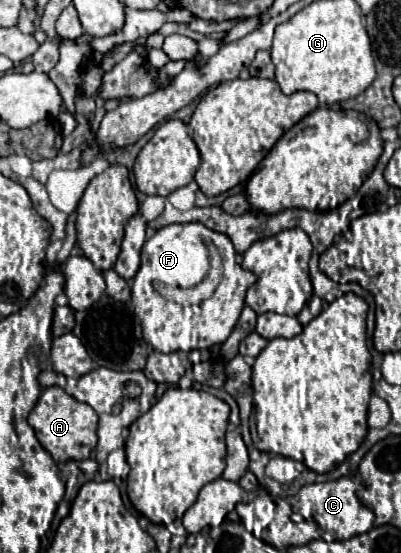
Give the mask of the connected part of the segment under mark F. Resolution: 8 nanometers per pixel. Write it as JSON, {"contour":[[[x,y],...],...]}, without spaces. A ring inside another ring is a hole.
{"contour":[[[170,224],[170,226],[156,230],[142,246],[142,264],[140,264],[138,274],[132,280],[132,304],[134,304],[136,316],[142,320],[144,340],[154,350],[158,350],[162,354],[170,354],[170,352],[178,352],[178,350],[190,352],[190,350],[196,350],[196,348],[210,348],[214,344],[224,342],[230,336],[230,332],[234,330],[234,326],[240,318],[240,312],[244,308],[246,290],[254,282],[256,282],[256,276],[252,272],[242,270],[242,266],[236,262],[236,250],[234,250],[232,242],[228,240],[228,236],[224,236],[220,232],[212,232],[204,224]],[[206,244],[214,244],[216,248],[220,248],[220,258],[222,258],[220,284],[216,286],[214,294],[208,300],[202,300],[196,306],[178,304],[174,300],[174,288],[192,288],[202,278],[206,278],[206,274],[210,270],[210,250],[208,250]]]}

